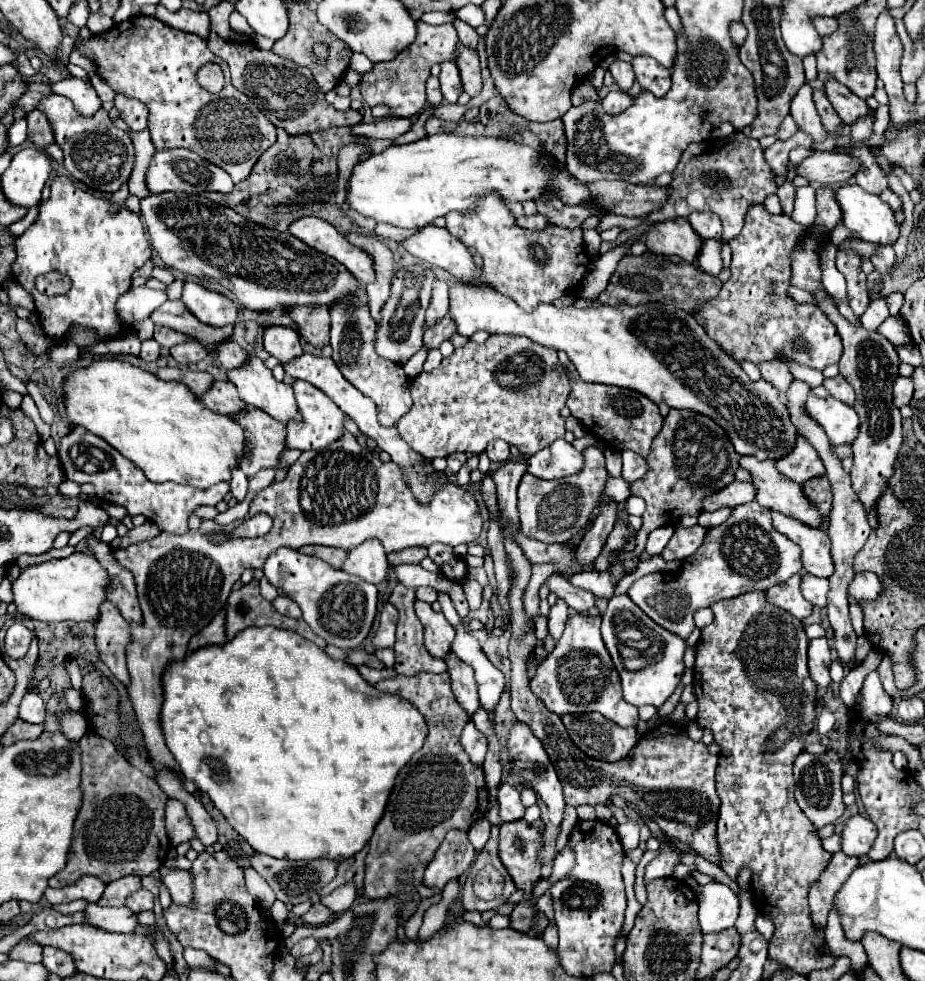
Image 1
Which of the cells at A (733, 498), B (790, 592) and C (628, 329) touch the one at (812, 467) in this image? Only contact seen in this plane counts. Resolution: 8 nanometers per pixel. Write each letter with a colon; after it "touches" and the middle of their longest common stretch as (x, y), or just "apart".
A: apart
B: apart
C: touches (789, 451)

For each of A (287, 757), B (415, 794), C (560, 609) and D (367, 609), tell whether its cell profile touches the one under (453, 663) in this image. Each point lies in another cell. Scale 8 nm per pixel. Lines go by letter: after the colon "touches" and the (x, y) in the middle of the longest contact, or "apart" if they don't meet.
A: apart
B: touches (454, 695)
C: apart
D: apart

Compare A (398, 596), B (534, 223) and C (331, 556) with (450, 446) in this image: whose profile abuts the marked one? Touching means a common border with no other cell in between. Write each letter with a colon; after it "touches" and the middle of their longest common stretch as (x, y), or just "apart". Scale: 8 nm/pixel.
A: apart
B: apart
C: apart

